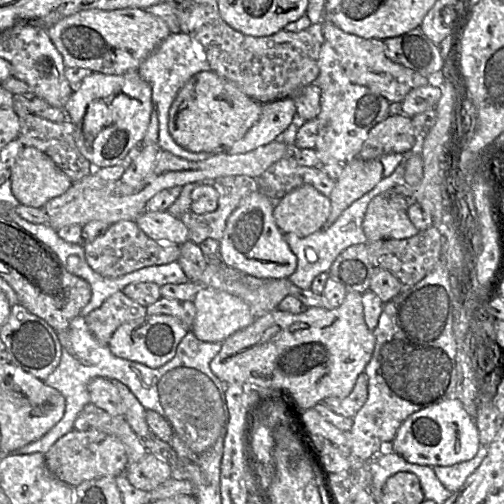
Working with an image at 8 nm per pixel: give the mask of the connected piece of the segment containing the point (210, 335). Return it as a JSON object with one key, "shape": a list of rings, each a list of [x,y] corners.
{"shape":[[[202,286],[193,303],[196,316],[191,331],[203,342],[223,342],[257,318],[241,298],[210,287]]]}

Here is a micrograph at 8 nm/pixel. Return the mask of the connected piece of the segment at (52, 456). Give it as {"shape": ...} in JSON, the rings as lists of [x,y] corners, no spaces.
{"shape":[[[97,430],[68,432],[44,453],[44,458],[49,471],[72,487],[92,479],[125,474],[128,468],[128,457],[123,443],[117,438]]]}

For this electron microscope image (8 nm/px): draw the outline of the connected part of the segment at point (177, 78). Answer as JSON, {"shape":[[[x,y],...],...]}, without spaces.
{"shape":[[[183,32],[171,33],[141,63],[137,70],[142,79],[148,82],[152,89],[153,107],[156,109],[159,121],[158,147],[162,151],[168,151],[189,161],[205,160],[214,155],[209,152],[195,153],[182,148],[173,140],[168,130],[168,113],[179,90],[194,74],[210,70],[210,65],[202,47]]]}

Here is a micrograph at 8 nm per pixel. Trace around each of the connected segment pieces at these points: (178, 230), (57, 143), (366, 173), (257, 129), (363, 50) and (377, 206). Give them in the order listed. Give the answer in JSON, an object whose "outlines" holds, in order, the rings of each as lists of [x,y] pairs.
{"outlines":[[[[167,210],[144,211],[135,221],[138,227],[155,241],[182,245],[189,240],[189,232],[185,224]]],[[[30,112],[20,118],[20,136],[18,138],[24,146],[37,148],[48,155],[73,182],[87,176],[94,168],[79,151],[74,139],[74,127],[67,119],[63,123],[58,123]]],[[[355,158],[345,163],[343,165],[343,172],[339,179],[336,180],[335,187],[329,196],[331,213],[325,227],[332,225],[345,209],[371,191],[383,178],[385,178],[383,175],[383,166],[379,160]]],[[[292,98],[263,104],[259,120],[226,152],[244,154],[275,141],[290,126],[295,115],[296,106]]],[[[326,20],[322,23],[322,27],[323,36],[336,51],[347,78],[355,84],[370,88],[386,98],[390,103],[402,103],[412,90],[430,85],[427,77],[391,61],[385,53],[383,40],[365,39],[346,33]]],[[[384,195],[375,196],[369,203],[362,224],[368,242],[415,236],[420,231],[410,221],[407,211],[389,202]]]]}

